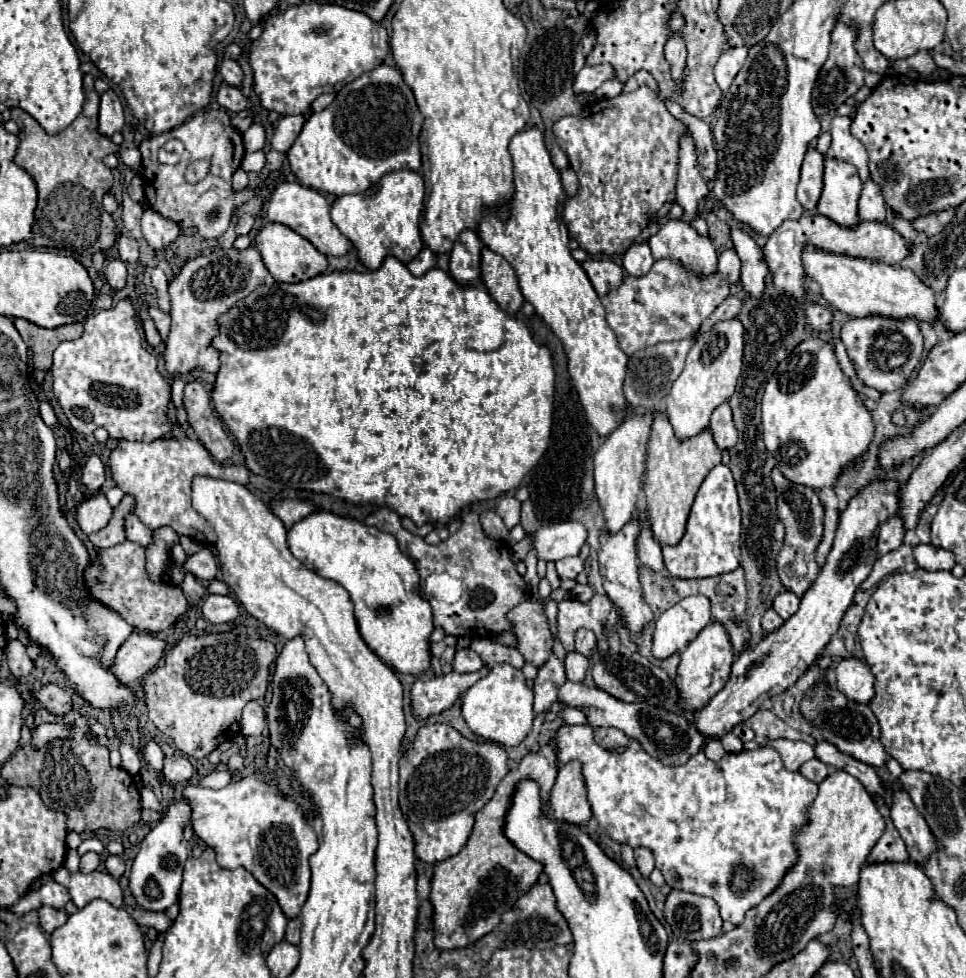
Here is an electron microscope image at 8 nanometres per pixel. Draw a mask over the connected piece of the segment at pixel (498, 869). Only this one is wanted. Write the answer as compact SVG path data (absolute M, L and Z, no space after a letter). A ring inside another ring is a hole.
M551 744L543 746L535 754L527 754L519 768L509 772L497 786L493 798L475 814L475 826L465 842L463 850L453 858L433 866L431 876L431 894L429 902L433 906L433 944L441 950L467 948L489 934L499 922L501 916L517 904L517 900L537 884L543 866L531 860L527 854L517 850L503 836L503 816L509 808L509 800L517 780L533 778L541 786L541 798L547 802L551 786L557 774L555 748Z

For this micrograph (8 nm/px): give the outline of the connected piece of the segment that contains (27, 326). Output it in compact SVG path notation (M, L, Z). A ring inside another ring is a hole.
M15 318L13 322L15 322L17 332L21 334L21 338L25 340L25 344L31 350L35 370L49 370L53 364L53 352L55 352L57 344L61 344L65 340L75 340L83 332L83 324L79 324L79 322L59 326L53 330L41 328L41 326L21 320L21 318Z

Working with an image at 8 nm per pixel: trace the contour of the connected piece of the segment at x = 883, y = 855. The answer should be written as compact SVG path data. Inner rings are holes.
M875 798L875 802L877 802L879 812L885 818L887 828L885 828L885 834L879 838L879 842L873 846L867 860L869 862L905 862L905 860L909 860L905 842L901 840L897 828L893 826L893 820L889 818L889 808L885 806L885 802L881 798Z

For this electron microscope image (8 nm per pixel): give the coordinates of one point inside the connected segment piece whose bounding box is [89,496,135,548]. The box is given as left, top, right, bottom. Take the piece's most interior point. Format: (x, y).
(113, 533)

